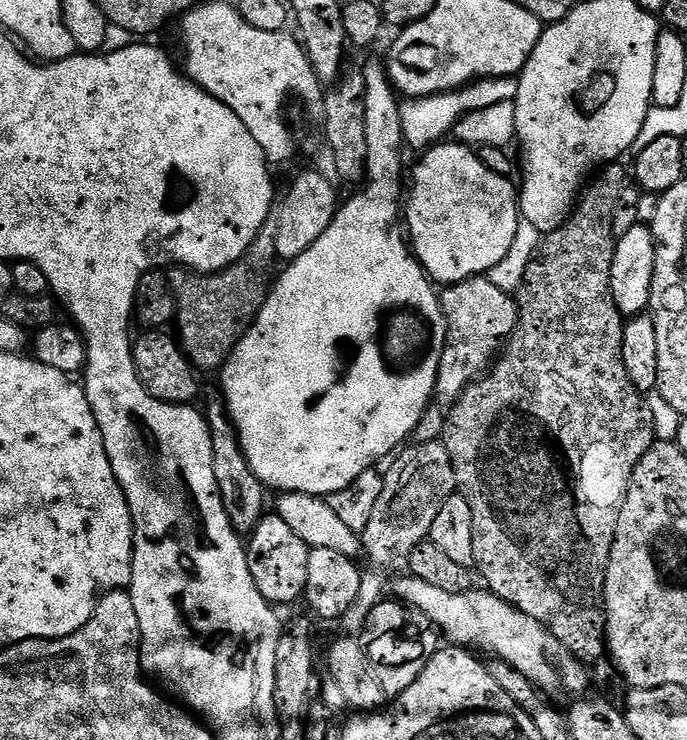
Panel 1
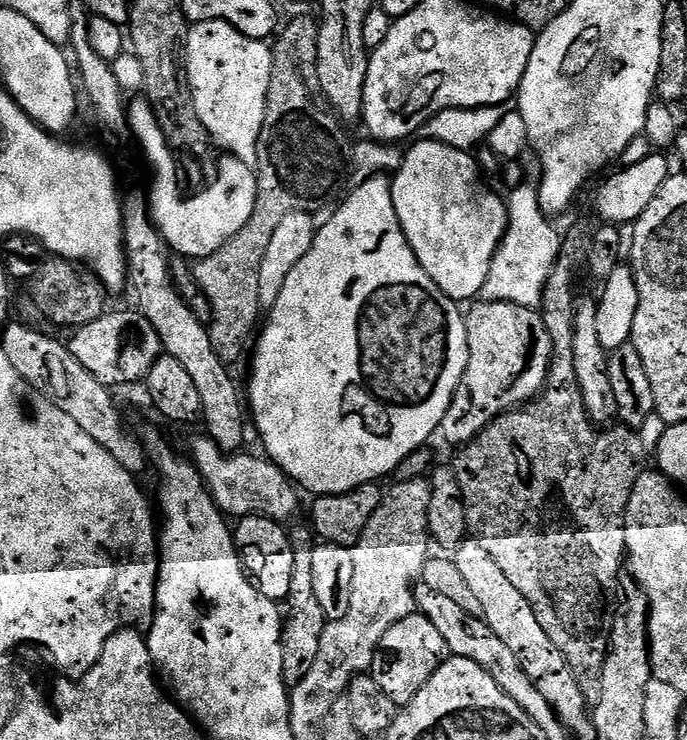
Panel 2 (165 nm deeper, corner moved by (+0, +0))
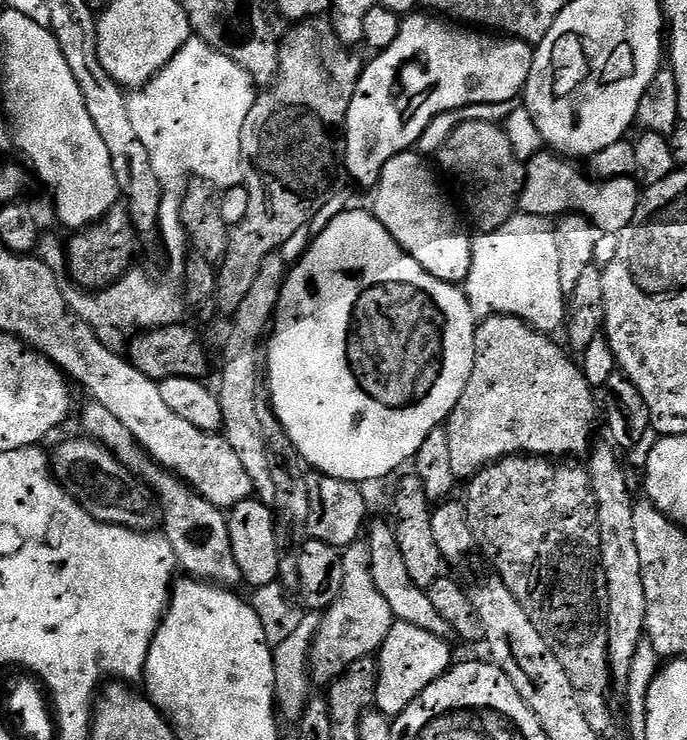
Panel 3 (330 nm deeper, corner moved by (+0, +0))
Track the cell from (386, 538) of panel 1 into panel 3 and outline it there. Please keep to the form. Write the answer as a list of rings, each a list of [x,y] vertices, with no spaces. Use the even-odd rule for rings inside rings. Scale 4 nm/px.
[[[357,542],[342,552],[342,594],[323,613],[320,629],[312,641],[310,657],[310,680],[313,685],[331,685],[339,680],[354,662],[379,653],[384,645],[386,634],[390,634],[394,617],[386,598],[378,594],[374,578],[368,565],[368,550],[363,543]]]

